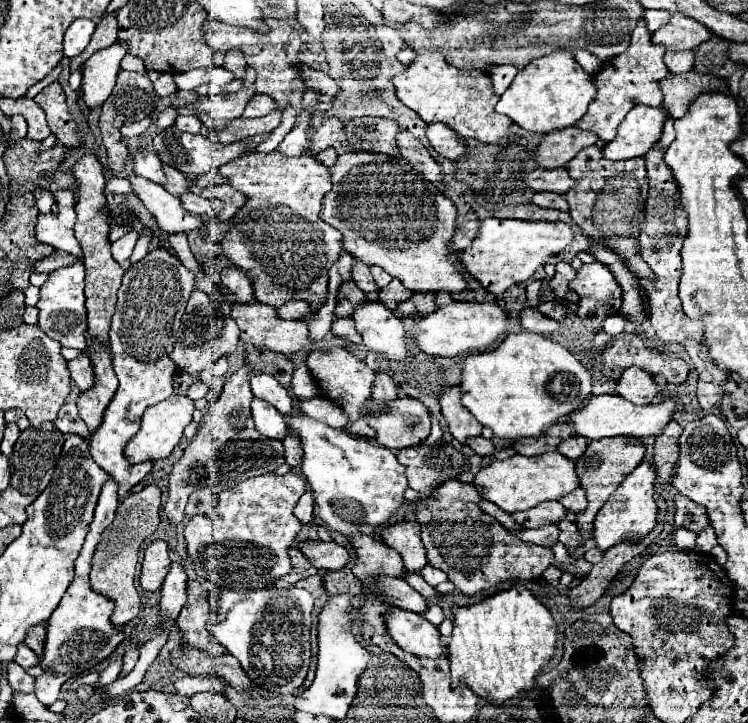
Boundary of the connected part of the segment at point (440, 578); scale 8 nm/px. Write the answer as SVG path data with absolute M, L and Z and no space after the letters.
M426 564L426 566L420 570L420 574L422 574L422 578L424 578L430 586L438 586L438 584L442 584L442 582L448 580L448 576L446 576L442 570L438 570L438 568L430 566L430 564Z

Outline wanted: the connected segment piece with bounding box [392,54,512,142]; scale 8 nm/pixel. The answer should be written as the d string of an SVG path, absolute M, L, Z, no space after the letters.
M422 54L422 56L418 56L404 72L396 74L392 82L396 86L396 92L398 92L398 98L402 100L402 104L412 108L428 124L432 124L432 122L448 124L460 138L476 138L480 142L498 142L512 124L512 120L508 116L498 114L494 110L500 96L494 92L492 80L486 72L476 70L476 72L468 74L468 70L458 70L452 64L448 64L444 60L444 56L440 56L440 54Z

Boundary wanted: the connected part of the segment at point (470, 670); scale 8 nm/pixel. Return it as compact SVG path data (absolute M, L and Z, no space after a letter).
M516 584L480 604L454 606L452 612L454 630L448 642L452 680L464 680L476 696L496 706L502 706L510 698L526 698L536 686L536 676L556 652L558 624L548 608L536 600L532 590Z

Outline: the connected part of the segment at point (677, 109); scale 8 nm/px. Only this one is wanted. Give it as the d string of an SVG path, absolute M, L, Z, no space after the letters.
M690 70L688 74L684 74L684 78L664 78L664 82L660 82L660 90L664 94L662 108L672 118L680 118L680 116L684 116L684 110L688 110L688 104L692 102L692 98L696 94L706 92L706 90L724 90L726 92L728 84L726 84L726 80L722 80L714 74Z

